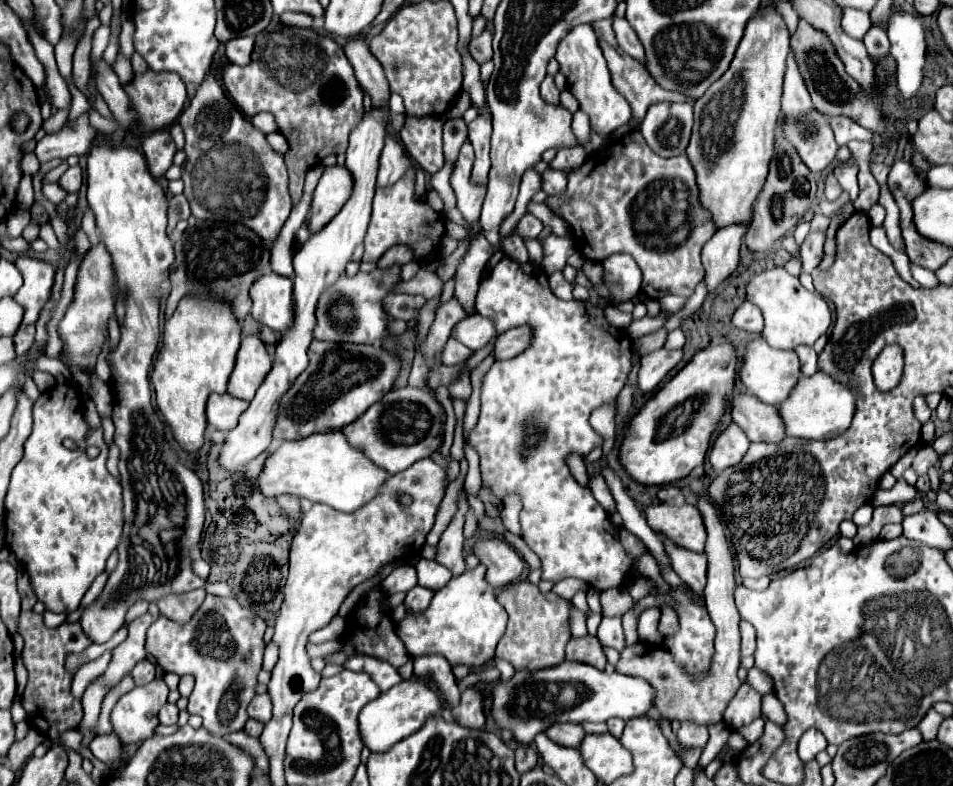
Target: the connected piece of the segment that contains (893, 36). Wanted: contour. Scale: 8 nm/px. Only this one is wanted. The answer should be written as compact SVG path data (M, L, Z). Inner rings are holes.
M896 11L890 17L888 27L890 55L896 59L896 81L898 91L904 99L916 95L922 85L922 67L924 67L924 27L920 19L906 11Z

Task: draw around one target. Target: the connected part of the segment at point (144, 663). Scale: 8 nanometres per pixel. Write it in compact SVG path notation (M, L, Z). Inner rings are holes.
M142 659L136 663L136 667L132 669L132 677L136 685L146 685L154 679L156 675L156 665L150 659Z

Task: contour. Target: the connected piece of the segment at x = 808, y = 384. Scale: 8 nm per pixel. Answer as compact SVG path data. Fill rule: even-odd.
M818 371L812 377L800 377L788 399L778 405L778 413L784 423L786 437L802 437L816 441L832 439L842 435L850 427L854 415L854 393L826 373Z

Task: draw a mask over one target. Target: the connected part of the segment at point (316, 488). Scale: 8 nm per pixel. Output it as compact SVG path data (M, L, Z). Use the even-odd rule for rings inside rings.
M328 431L298 441L282 441L276 449L270 449L256 485L264 497L296 495L312 503L330 505L338 511L354 511L374 499L386 479L386 471L374 467L370 459L350 447L342 431Z

